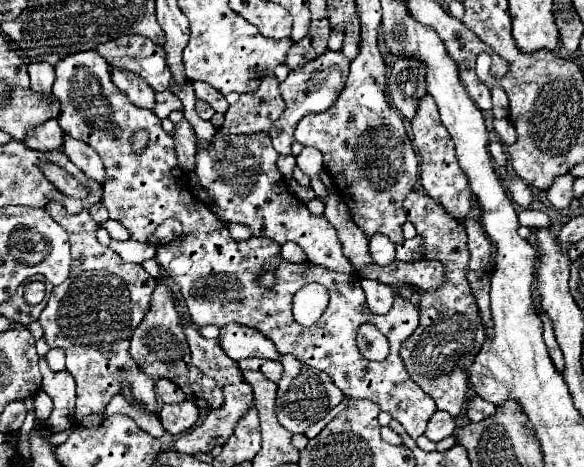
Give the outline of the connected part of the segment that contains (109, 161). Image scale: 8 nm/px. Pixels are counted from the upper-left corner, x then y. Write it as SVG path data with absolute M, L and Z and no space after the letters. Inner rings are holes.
M96 51L68 55L54 69L56 81L52 85L52 93L60 101L58 123L66 135L82 139L98 151L106 167L102 203L108 209L110 219L120 221L130 231L130 239L142 243L148 243L164 217L174 217L182 223L180 237L169 243L154 243L156 261L178 285L186 299L190 319L198 329L206 325L224 327L228 321L254 327L272 339L280 355L292 353L306 365L326 371L344 395L378 403L380 409L390 413L412 439L424 435L426 423L436 411L436 403L410 379L400 359L402 341L418 327L418 309L400 297L398 287L394 287L396 299L392 309L386 315L376 315L368 309L358 273L346 275L326 271L312 263L288 263L282 259L280 245L274 243L274 239L252 237L236 243L230 237L228 225L206 209L202 201L194 195L190 195L190 199L182 197L184 173L178 167L174 137L162 129L154 111L134 107L134 103L114 87L108 63ZM138 129L148 131L148 143L140 153L132 147L132 139ZM274 261L278 261L274 267L276 283L272 289L266 289L260 285L260 277ZM312 281L322 283L330 291L328 317L324 313L324 317L320 317L312 327L302 327L292 317L292 297ZM366 321L374 323L390 341L390 355L380 363L364 359L356 349L356 329Z

